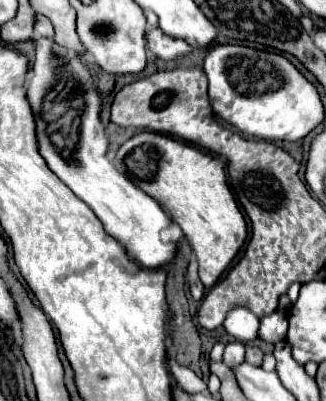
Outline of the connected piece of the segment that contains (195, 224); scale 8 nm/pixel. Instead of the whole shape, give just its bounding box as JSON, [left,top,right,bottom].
[113,131,247,289]

